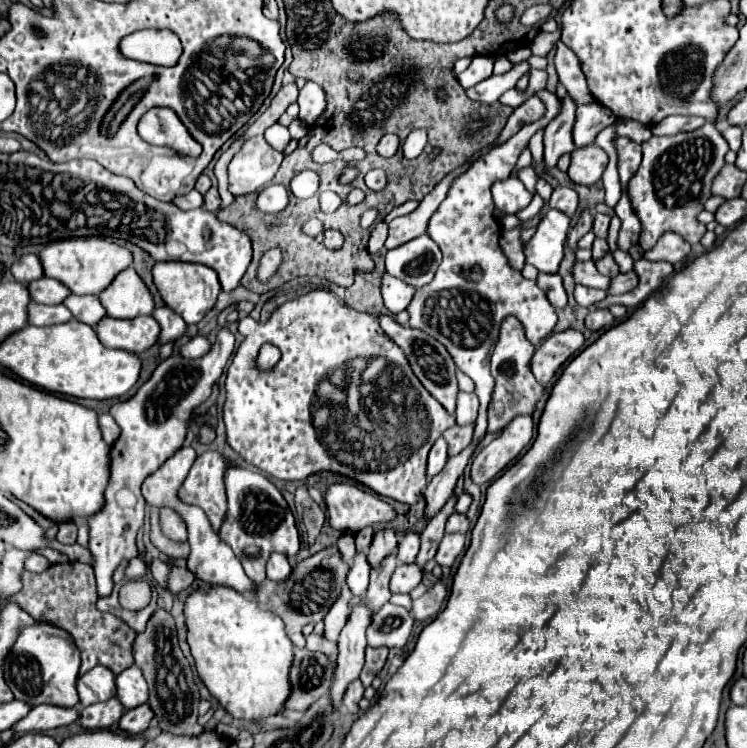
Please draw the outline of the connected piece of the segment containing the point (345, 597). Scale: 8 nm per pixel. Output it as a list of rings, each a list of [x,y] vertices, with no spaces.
[[[342,588],[342,596],[338,596],[338,600],[332,604],[332,608],[328,610],[326,618],[324,618],[324,626],[326,626],[326,638],[336,642],[340,636],[340,630],[344,628],[348,614],[350,614],[350,600],[354,598],[354,594],[350,592],[350,588]]]

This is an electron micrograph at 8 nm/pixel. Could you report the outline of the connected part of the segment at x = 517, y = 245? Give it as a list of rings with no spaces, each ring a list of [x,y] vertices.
[[[538,216],[532,220],[532,222],[522,222],[520,228],[516,230],[510,230],[510,232],[504,232],[502,238],[500,238],[500,246],[504,250],[504,254],[508,256],[510,264],[516,268],[516,270],[522,270],[524,266],[524,252],[522,252],[522,242],[520,242],[520,230],[522,228],[528,228],[528,226],[536,226],[540,220]]]

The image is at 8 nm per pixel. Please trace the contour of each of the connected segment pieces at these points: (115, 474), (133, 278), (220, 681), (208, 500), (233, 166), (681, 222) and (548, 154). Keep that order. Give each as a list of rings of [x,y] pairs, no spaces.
[[[222,328],[212,350],[196,360],[182,356],[170,356],[152,374],[152,378],[126,402],[116,402],[110,408],[110,416],[120,426],[120,436],[110,452],[110,482],[104,492],[104,506],[94,516],[86,518],[90,528],[88,550],[92,554],[92,568],[98,582],[98,594],[108,596],[112,592],[112,574],[122,560],[138,556],[136,532],[142,526],[146,514],[146,502],[142,498],[142,482],[154,474],[184,442],[186,428],[194,408],[208,400],[214,382],[220,378],[230,354],[234,350],[234,336],[228,328]]]
[[[132,266],[114,278],[114,284],[100,294],[100,300],[112,318],[134,318],[154,310],[154,296]]]
[[[210,586],[192,590],[184,602],[184,616],[188,628],[188,644],[196,662],[196,670],[210,690],[212,696],[238,720],[258,720],[278,714],[284,700],[290,696],[290,664],[292,664],[292,642],[284,632],[282,620],[270,610],[260,608],[258,602],[242,596],[228,586]]]
[[[208,450],[196,458],[178,492],[184,502],[196,504],[206,512],[214,530],[220,528],[226,514],[224,470],[224,456]]]
[[[264,134],[248,138],[228,166],[230,192],[234,196],[258,192],[274,178],[282,158],[284,156],[266,142]]]
[[[706,122],[702,128],[674,136],[654,136],[642,144],[644,158],[636,176],[628,184],[632,206],[642,222],[640,246],[650,250],[666,232],[678,232],[690,244],[698,244],[706,234],[706,226],[696,220],[704,210],[704,202],[712,196],[712,180],[722,170],[724,156],[730,150],[720,130]]]
[[[566,96],[562,100],[560,114],[544,130],[544,170],[546,172],[550,172],[550,168],[556,166],[562,154],[574,150],[574,142],[572,142],[574,112],[576,112],[576,104],[572,102],[570,96]]]

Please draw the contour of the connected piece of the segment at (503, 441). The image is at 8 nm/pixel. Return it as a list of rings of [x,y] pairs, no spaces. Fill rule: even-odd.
[[[516,416],[488,446],[484,446],[472,460],[470,478],[474,484],[492,482],[510,462],[514,462],[526,444],[532,440],[532,416]]]

